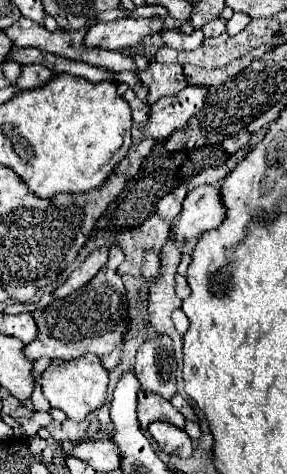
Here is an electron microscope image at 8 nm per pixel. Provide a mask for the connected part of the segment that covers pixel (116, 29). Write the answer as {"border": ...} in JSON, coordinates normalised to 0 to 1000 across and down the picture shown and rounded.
{"border":[[[425,38],[397,46],[355,46],[314,55],[293,76],[293,97],[362,105],[432,105],[439,97],[481,97],[495,80],[551,72],[571,59],[564,38]]]}

